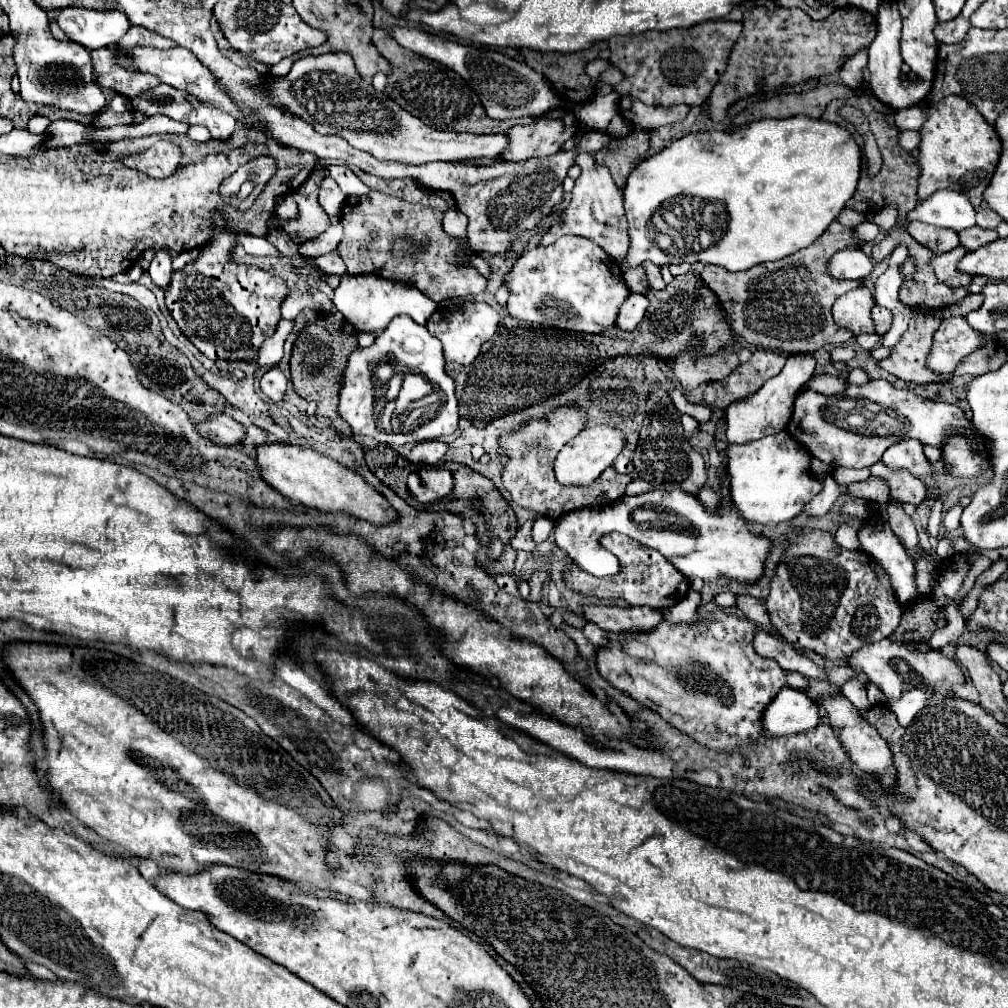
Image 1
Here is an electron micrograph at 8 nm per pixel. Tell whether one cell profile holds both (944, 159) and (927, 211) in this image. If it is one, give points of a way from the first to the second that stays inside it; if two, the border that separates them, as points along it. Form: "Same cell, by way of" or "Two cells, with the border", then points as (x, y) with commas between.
Two cells, with the border (919, 202), (931, 198), (932, 194), (938, 193), (938, 190), (948, 189), (964, 193), (970, 199), (972, 206), (977, 209)

